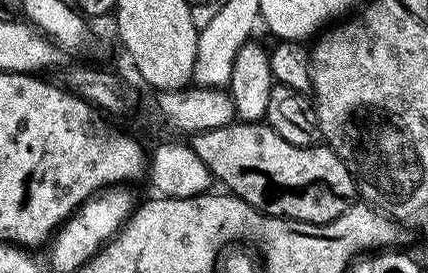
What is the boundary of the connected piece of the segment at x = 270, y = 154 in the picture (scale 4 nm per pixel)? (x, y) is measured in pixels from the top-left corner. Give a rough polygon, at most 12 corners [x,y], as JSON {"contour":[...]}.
{"contour":[[263,122],[189,144],[216,183],[275,218],[332,222],[357,198],[330,146]]}

